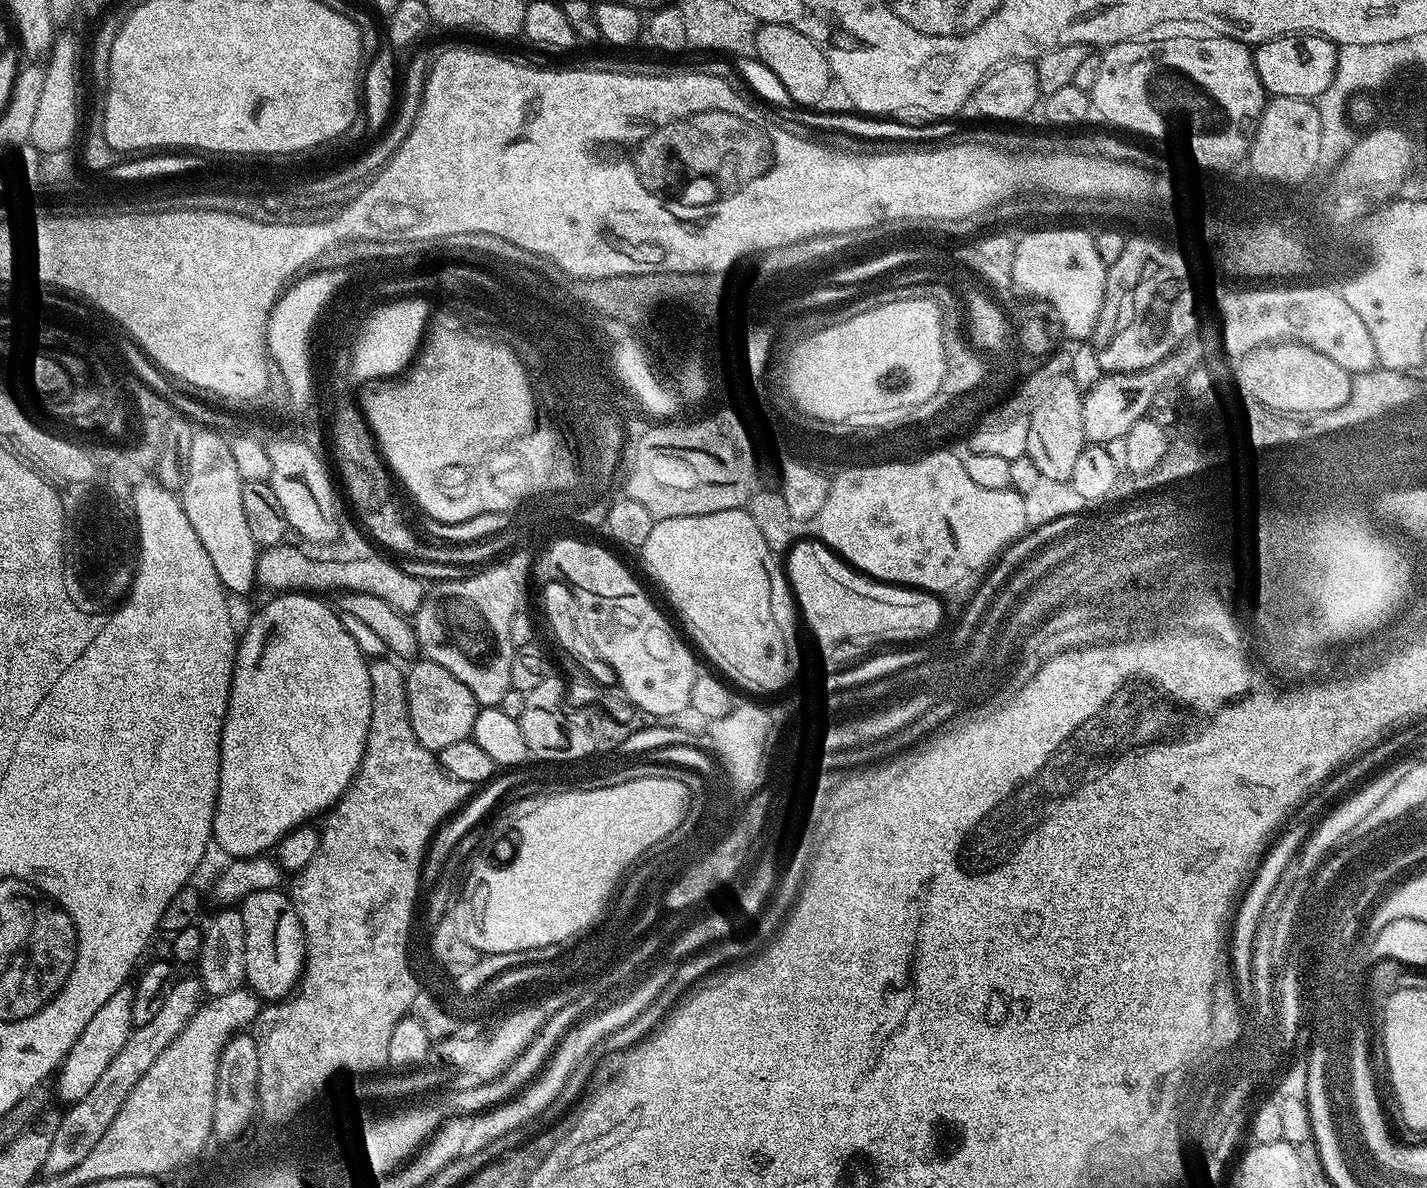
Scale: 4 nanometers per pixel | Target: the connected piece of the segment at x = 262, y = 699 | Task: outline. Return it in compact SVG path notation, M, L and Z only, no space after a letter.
M286 592L271 597L269 604L264 604L252 616L252 621L242 628L242 635L236 649L236 665L232 671L232 685L228 699L228 713L224 719L222 742L220 743L220 781L218 798L214 810L212 835L214 844L225 852L228 858L263 856L271 853L276 843L294 828L307 825L316 815L327 813L332 805L347 792L354 783L356 772L362 762L366 746L366 734L370 730L370 710L372 709L372 687L368 673L369 661L358 648L354 639L346 632L339 615L333 613L323 604L316 594L303 592Z

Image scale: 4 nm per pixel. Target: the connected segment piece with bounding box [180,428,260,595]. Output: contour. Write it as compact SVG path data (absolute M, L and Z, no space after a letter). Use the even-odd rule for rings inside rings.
M197 429L186 452L186 474L180 488L183 512L194 528L198 540L214 563L219 580L233 595L246 594L256 586L259 547L253 542L250 526L242 507L242 484L238 474L231 443L225 435L210 429Z

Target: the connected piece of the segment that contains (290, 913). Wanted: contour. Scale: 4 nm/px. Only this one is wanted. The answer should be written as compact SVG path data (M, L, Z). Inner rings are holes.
M276 888L252 893L238 904L242 914L242 926L246 926L246 974L247 987L255 992L264 1002L275 1002L285 999L299 985L300 976L304 973L306 949L302 922L292 905L292 897L287 891L280 892Z

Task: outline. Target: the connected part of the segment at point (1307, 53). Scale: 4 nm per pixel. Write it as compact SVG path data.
M1323 34L1279 36L1255 45L1256 69L1269 97L1285 96L1315 101L1335 77L1337 45Z

